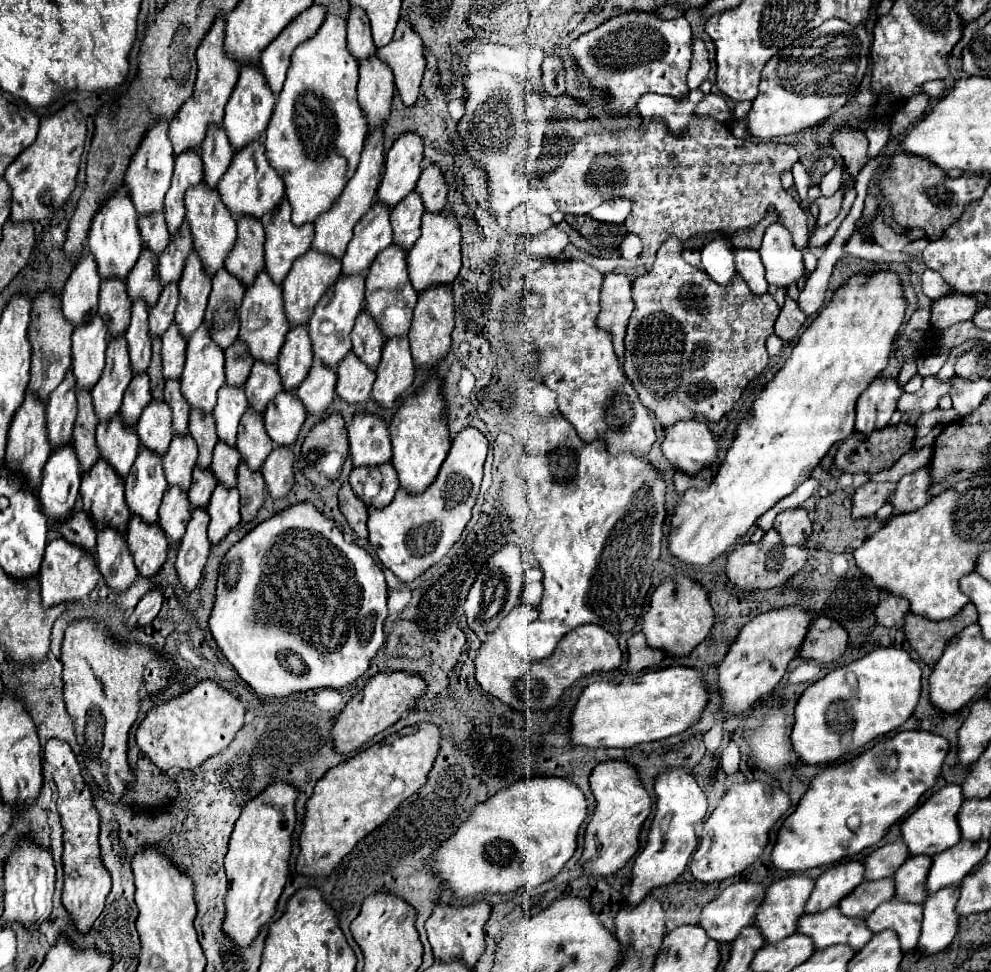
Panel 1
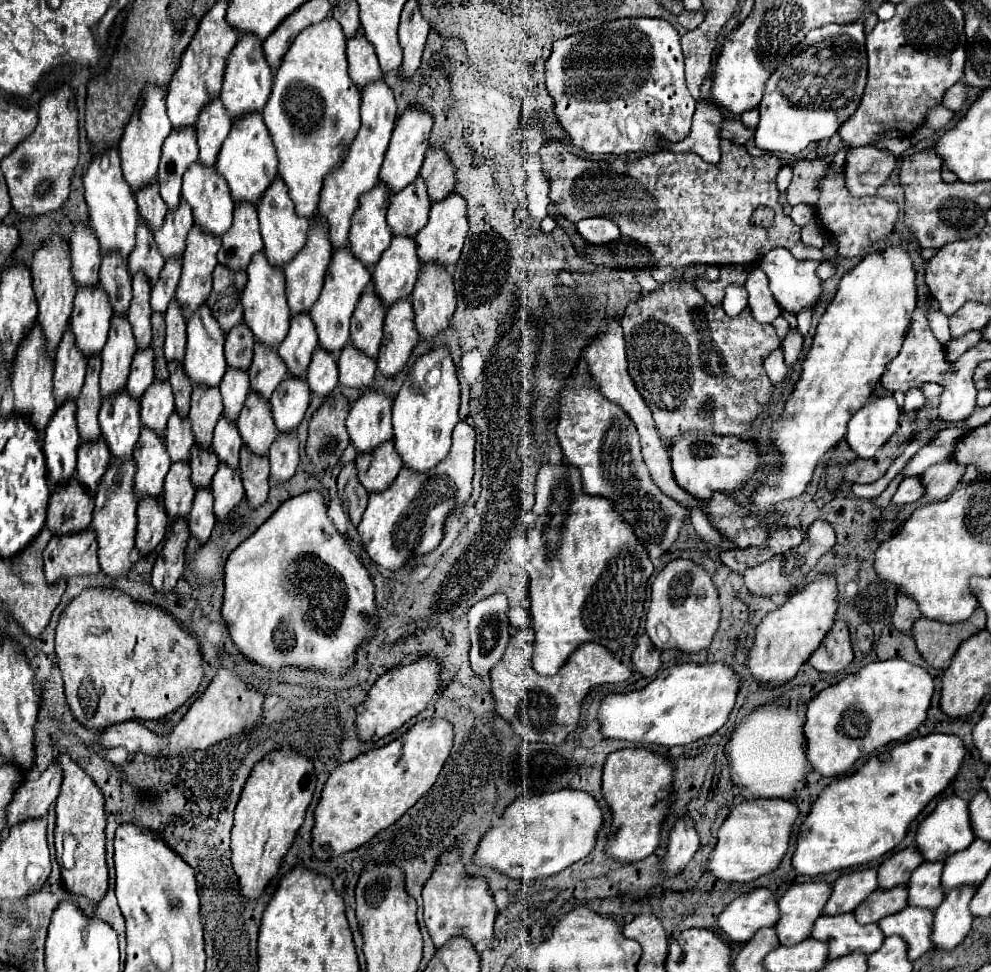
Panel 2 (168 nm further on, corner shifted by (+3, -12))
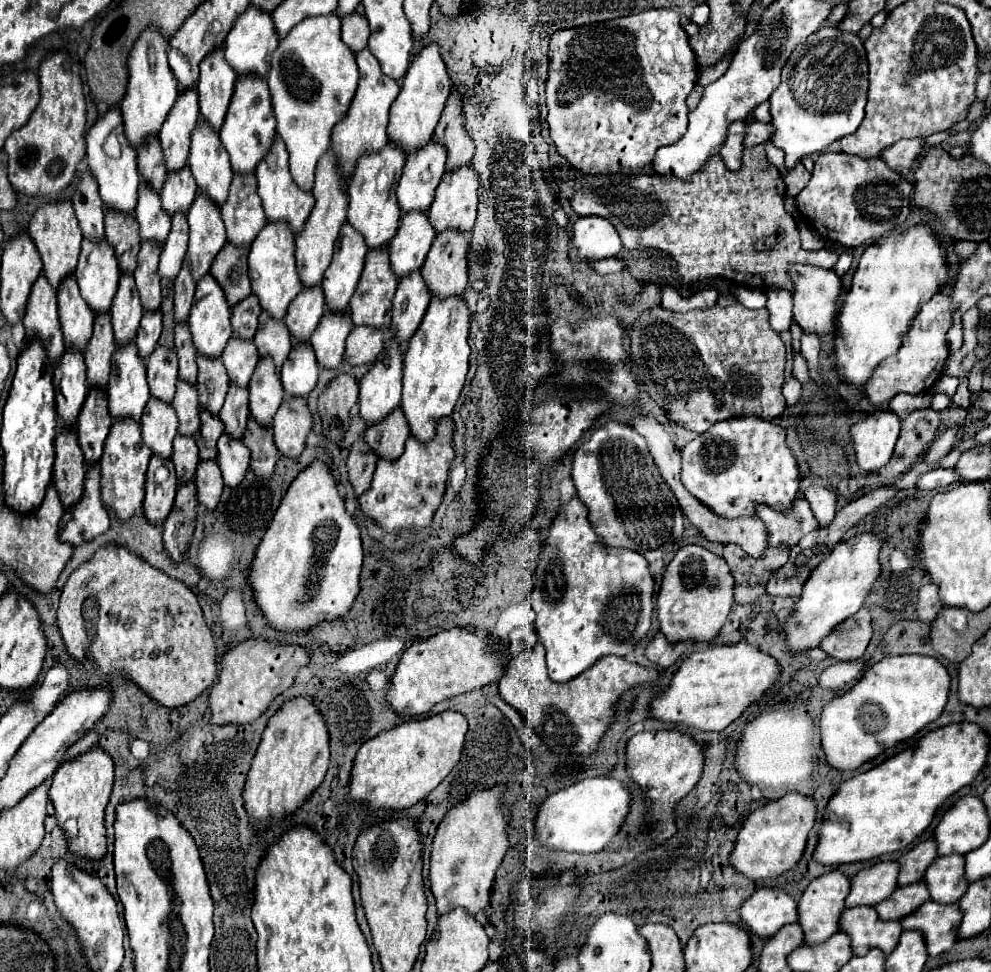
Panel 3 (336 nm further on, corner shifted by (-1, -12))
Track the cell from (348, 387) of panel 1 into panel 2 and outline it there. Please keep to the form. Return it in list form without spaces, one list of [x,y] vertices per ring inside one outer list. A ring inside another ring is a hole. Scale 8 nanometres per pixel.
[[[347,345],[337,359],[339,367],[339,383],[343,387],[367,389],[373,385],[375,377],[375,361],[369,361],[363,353],[357,353],[353,345]]]

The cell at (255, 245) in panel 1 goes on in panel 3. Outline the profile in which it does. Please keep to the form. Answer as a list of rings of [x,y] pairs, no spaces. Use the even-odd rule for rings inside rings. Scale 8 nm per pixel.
[[[233,173],[229,197],[221,205],[221,215],[223,215],[225,227],[227,227],[227,239],[235,245],[251,245],[253,239],[257,237],[257,233],[267,223],[265,211],[263,211],[263,205],[261,205],[261,197],[257,195],[257,191],[251,193],[243,201],[237,197],[237,191],[243,185],[257,187],[255,175],[253,173],[247,173],[247,175]]]

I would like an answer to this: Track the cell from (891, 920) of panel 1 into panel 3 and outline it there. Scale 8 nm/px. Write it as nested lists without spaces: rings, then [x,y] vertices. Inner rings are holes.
[[[935,901],[923,903],[915,913],[901,919],[903,929],[917,929],[925,935],[929,955],[939,955],[949,951],[955,941],[959,939],[959,925],[961,925],[961,909],[957,903],[943,905]]]

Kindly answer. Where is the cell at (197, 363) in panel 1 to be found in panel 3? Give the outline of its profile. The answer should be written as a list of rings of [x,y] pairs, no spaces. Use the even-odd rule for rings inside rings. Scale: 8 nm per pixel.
[[[207,273],[199,279],[195,301],[191,305],[189,329],[197,351],[205,357],[221,357],[229,337],[231,309],[221,285]]]

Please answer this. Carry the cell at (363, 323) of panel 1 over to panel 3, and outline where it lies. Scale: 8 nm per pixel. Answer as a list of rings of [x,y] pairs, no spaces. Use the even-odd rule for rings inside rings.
[[[383,245],[381,249],[369,249],[369,253],[365,257],[365,267],[363,267],[361,279],[359,279],[357,289],[355,289],[351,303],[349,303],[353,323],[387,329],[387,325],[391,325],[391,307],[393,307],[395,289],[397,289],[397,275],[391,271],[389,245]]]

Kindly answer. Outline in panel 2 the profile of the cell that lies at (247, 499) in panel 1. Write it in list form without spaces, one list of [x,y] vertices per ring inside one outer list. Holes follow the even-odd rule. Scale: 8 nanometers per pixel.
[[[243,447],[239,471],[245,487],[245,499],[251,509],[257,509],[267,499],[269,493],[269,483],[267,483],[269,461],[267,457],[253,457],[253,453],[249,453],[249,449]]]

